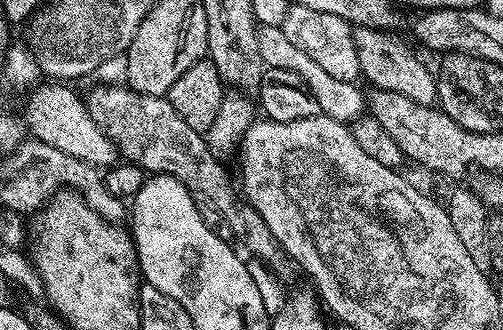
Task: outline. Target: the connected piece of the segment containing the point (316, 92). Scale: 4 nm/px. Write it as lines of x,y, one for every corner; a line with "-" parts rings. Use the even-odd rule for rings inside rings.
257,26
256,36
258,37
258,59
264,62
265,68
273,67
274,69
287,69
290,73
298,73
302,77
304,87
309,93
311,102
318,106
319,114
330,117
339,123
351,124
355,119
359,119
365,114
364,95
356,88
357,84
350,80
339,80
333,75
326,73
306,49
294,45
286,38
286,33
280,27
263,27

